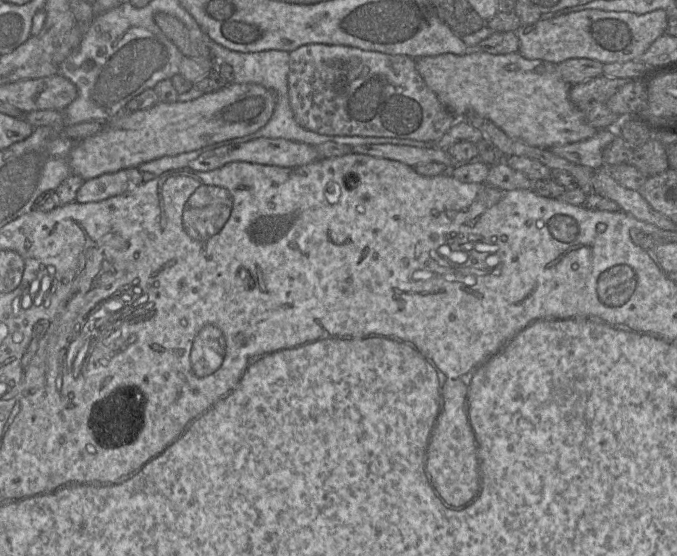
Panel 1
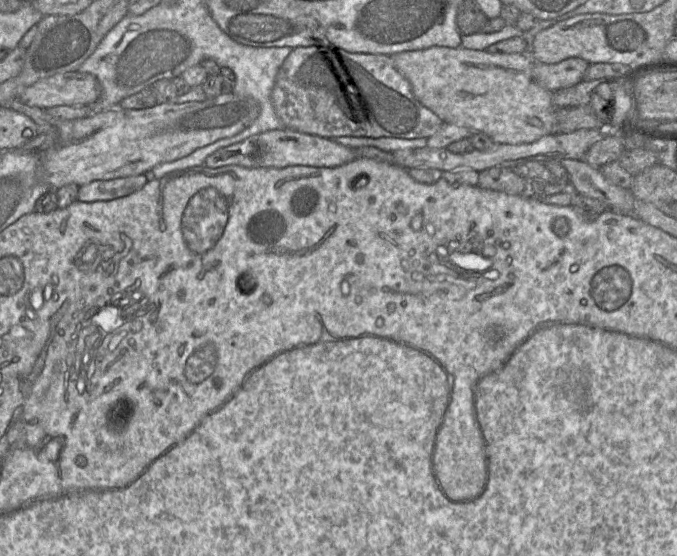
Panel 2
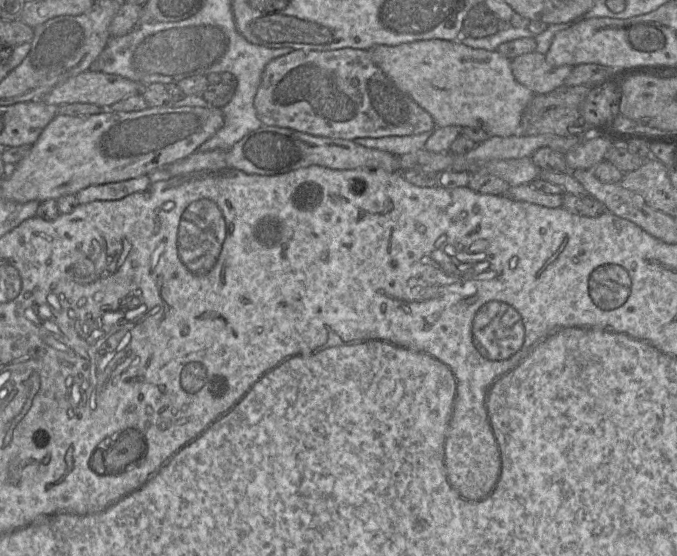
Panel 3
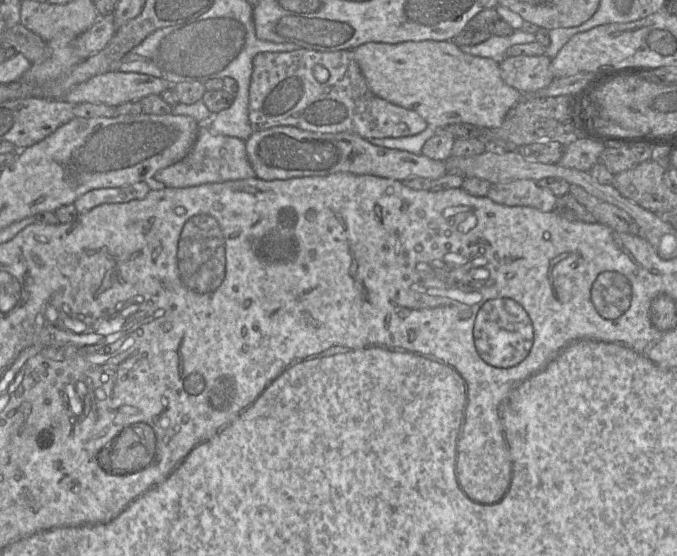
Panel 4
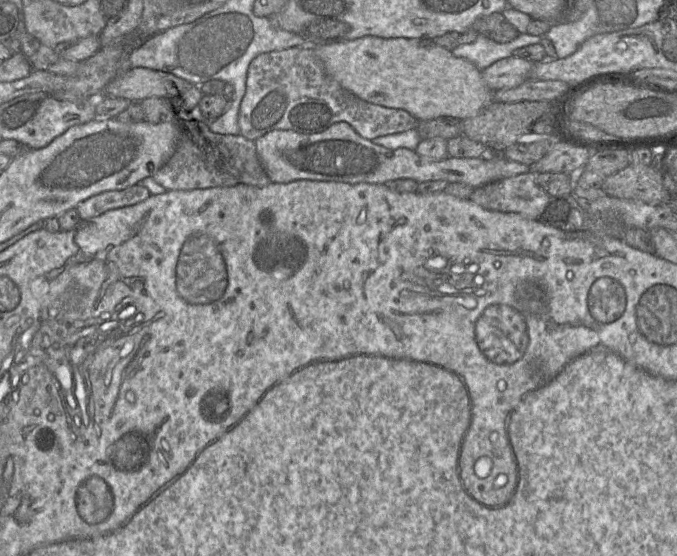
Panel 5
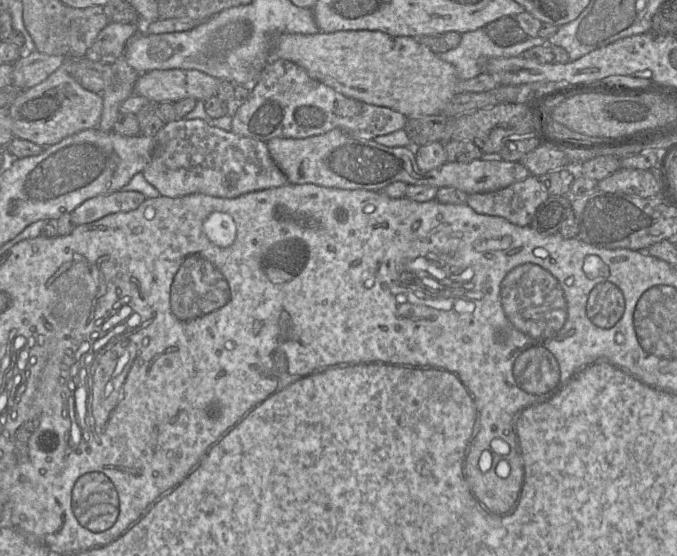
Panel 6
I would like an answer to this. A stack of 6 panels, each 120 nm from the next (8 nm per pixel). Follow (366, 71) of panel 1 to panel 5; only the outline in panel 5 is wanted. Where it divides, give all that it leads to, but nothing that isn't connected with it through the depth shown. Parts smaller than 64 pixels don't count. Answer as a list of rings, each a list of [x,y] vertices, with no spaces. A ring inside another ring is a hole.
[[[292,47],[280,51],[266,52],[259,54],[251,61],[247,72],[246,92],[240,105],[238,117],[240,135],[255,141],[273,130],[316,133],[338,122],[349,123],[360,136],[371,141],[376,137],[416,129],[419,124],[419,120],[406,110],[367,102],[344,89],[326,72],[314,48]]]

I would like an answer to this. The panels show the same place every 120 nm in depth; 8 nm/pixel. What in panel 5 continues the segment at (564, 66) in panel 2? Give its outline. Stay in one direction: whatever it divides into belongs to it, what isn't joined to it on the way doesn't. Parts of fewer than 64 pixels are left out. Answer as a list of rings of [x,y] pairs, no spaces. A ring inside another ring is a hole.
[[[512,55],[485,68],[482,77],[492,91],[514,88],[530,78],[533,65],[531,61]]]

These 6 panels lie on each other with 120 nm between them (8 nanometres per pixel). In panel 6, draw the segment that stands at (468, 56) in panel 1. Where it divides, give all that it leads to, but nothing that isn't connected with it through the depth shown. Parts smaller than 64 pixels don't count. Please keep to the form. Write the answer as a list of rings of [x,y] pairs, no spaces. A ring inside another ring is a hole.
[[[374,30],[277,34],[271,37],[271,58],[291,61],[344,96],[390,108],[407,118],[441,114],[460,81],[455,67],[418,39]]]

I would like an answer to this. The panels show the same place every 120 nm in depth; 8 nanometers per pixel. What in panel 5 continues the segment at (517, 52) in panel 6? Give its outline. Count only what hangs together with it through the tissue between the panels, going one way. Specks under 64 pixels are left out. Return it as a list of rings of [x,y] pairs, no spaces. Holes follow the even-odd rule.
[[[529,33],[519,34],[516,39],[507,43],[498,43],[478,34],[474,42],[454,48],[452,54],[472,62],[479,70],[483,71],[498,60],[512,56],[517,49],[540,42],[541,37]]]

